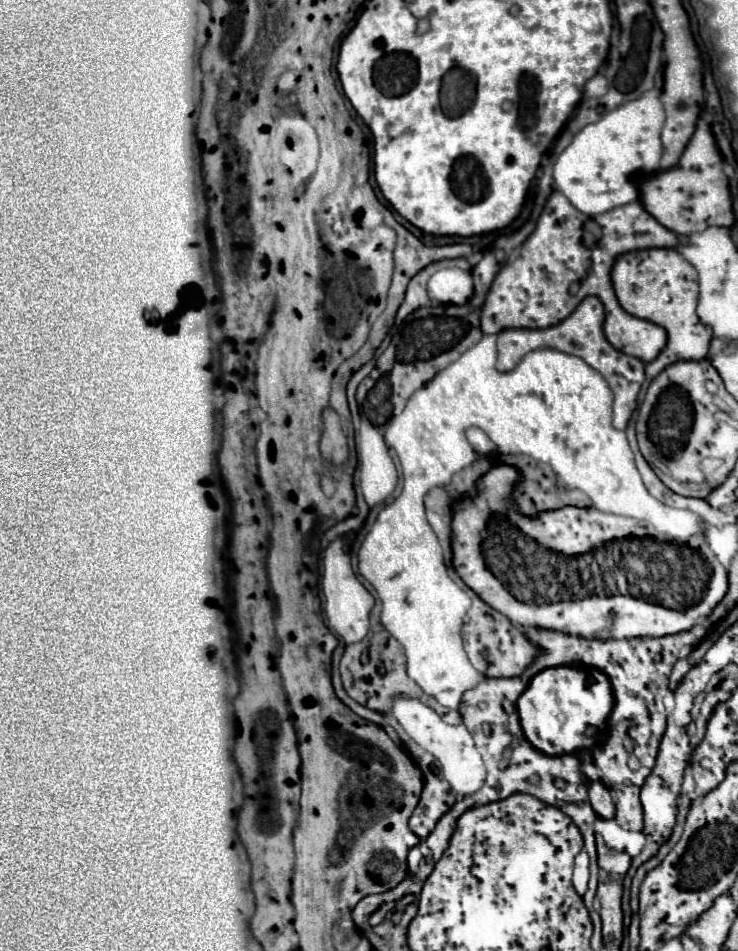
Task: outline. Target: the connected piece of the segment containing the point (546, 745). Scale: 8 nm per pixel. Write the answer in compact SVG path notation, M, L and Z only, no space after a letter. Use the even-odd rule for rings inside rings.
M554 667L538 673L528 689L516 701L520 723L526 739L544 755L562 757L594 747L594 739L586 737L586 727L608 727L608 715L614 707L612 687L606 675L592 667Z

